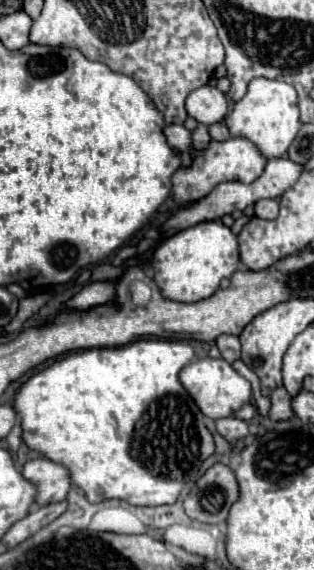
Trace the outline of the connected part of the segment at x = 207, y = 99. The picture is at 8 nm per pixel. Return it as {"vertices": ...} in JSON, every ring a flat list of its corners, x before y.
{"vertices":[[204,85,204,87,194,89,186,97,186,113,188,113,188,117,196,119,198,123,212,125,212,123,218,123,226,117,228,99,216,87]]}

